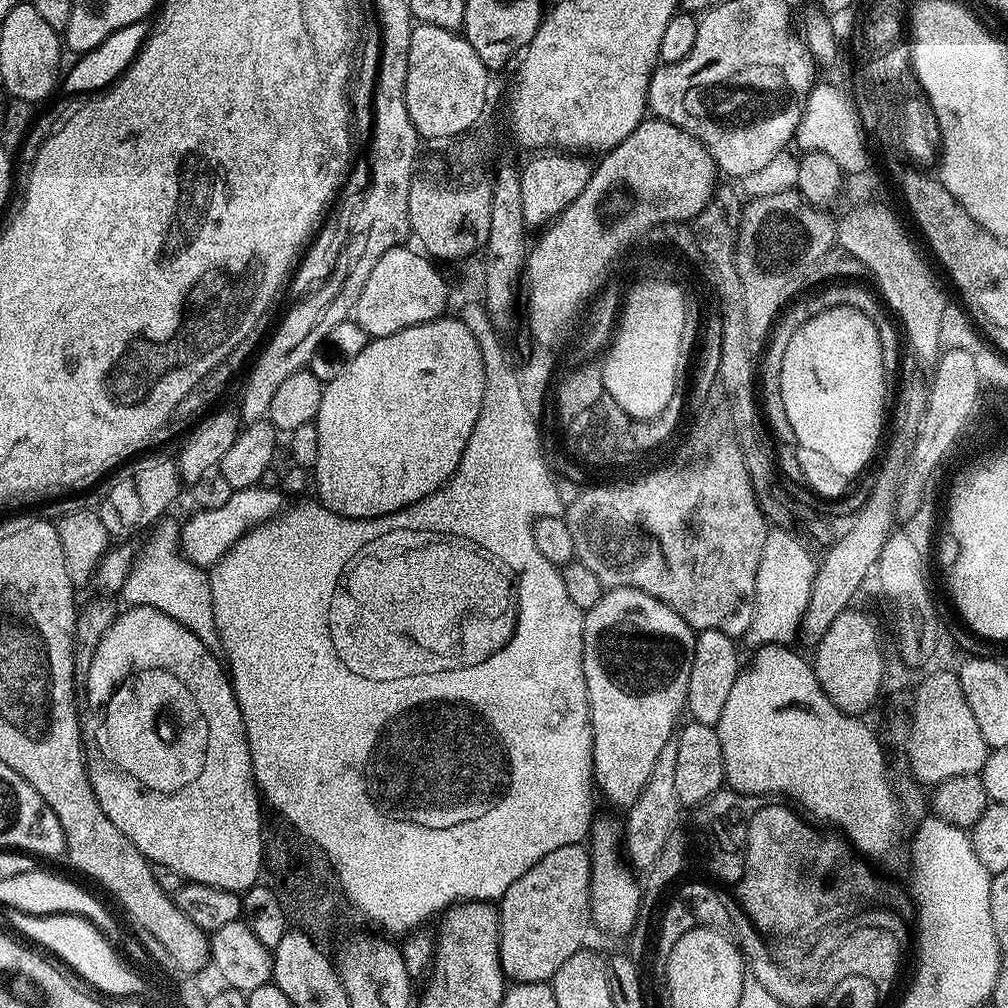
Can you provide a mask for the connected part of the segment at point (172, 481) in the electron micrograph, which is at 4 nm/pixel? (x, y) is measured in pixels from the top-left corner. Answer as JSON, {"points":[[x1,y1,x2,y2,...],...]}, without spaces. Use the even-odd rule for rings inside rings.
{"points":[[171,457,148,458,138,463,136,469,120,480,111,480,107,481,108,493,98,505,98,511,102,526,112,538,132,538,128,536,142,531,143,528,151,529,165,515,163,512,175,502,176,495,182,489,177,463]]}

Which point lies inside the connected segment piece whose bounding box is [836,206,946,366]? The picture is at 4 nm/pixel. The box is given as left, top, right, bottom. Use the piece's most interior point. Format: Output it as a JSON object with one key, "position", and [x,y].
{"position":[870,233]}

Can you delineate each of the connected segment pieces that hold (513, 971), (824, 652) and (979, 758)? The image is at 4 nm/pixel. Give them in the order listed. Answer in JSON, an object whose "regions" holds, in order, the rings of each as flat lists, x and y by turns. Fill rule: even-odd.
{"regions":[[[583,843,570,846,558,846,558,850,550,850,546,858,534,862,510,890,498,901,500,918,500,970,513,985,543,984,551,981,558,966,570,958,570,954,579,952,585,947,584,935,590,929,590,913,588,910,588,886,591,872,591,857]],[[849,610,838,614,830,630,822,634,822,642,815,645,816,677,826,690,830,702,849,714,864,714,872,708,872,703,881,699,882,674,884,673,885,649,880,648,880,632,876,624,864,612]],[[955,671,952,672,932,672,924,681,915,685,916,701,912,707,912,727,908,729,908,743,906,751,908,754,908,764,912,768,912,775,925,786,935,786,946,782,946,778,958,778,958,774,979,774,982,766,986,762,990,751,986,738,982,738,982,734,978,731,978,722,974,719,973,712,970,711,970,706,966,703,966,694,962,694,962,686,960,685,960,677]]]}

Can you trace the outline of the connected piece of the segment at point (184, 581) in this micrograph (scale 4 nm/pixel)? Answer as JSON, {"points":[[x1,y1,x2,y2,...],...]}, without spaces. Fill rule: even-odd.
{"points":[[165,519,163,522,157,523,151,529,150,535,152,537,145,542,144,549,141,552,139,549,135,553,132,569,122,589,122,597,124,596,125,600,123,603,128,606,150,606,154,610,162,610,162,614,174,618,174,622,178,622,182,626,186,626,186,630,198,634,198,638,206,647,213,650,219,649,220,639,218,638,218,630,214,626,214,608,210,598,208,572,197,567,196,564,190,563,183,556,180,552,180,529,177,521,167,520]]}

